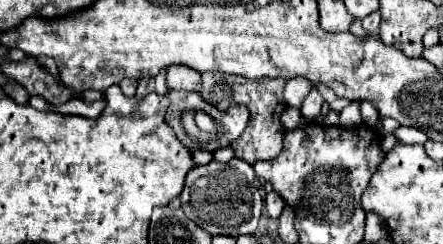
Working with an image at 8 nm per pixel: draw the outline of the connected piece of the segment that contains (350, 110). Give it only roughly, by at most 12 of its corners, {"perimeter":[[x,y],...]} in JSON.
{"perimeter":[[349,104],[339,114],[341,128],[361,124],[359,104]]}

